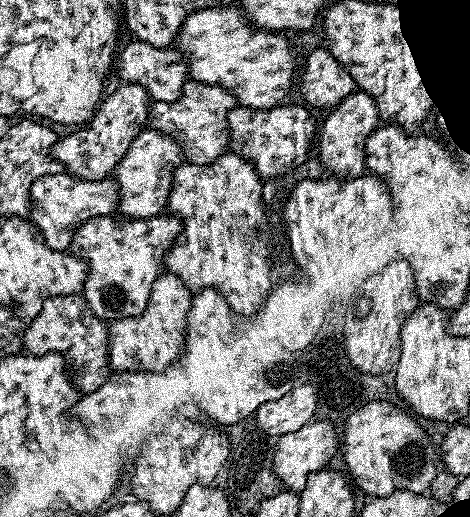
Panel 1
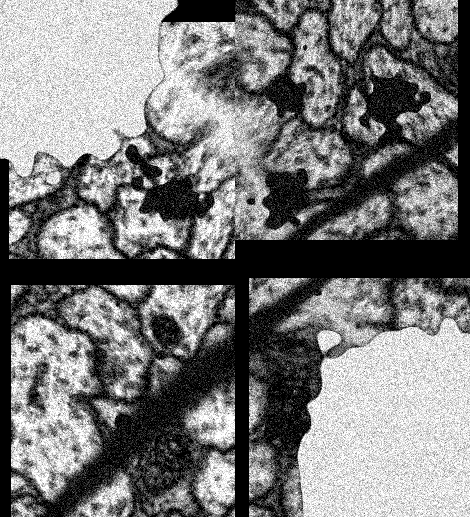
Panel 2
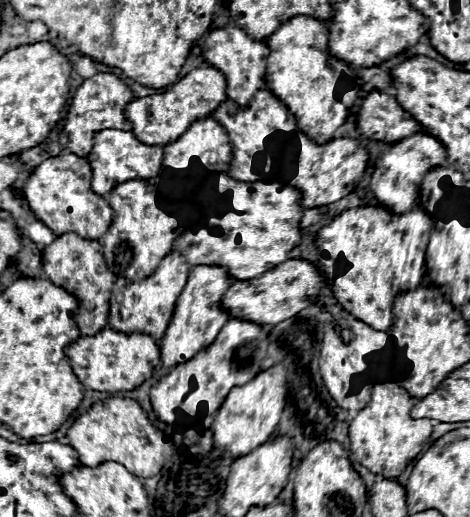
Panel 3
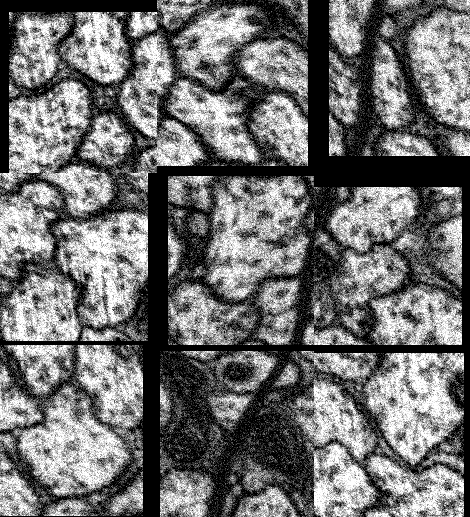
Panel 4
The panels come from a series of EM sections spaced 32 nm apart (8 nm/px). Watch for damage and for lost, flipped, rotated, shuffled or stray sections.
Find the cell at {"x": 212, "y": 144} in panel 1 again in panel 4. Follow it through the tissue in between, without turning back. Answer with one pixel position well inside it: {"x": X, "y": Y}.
{"x": 211, "y": 115}

